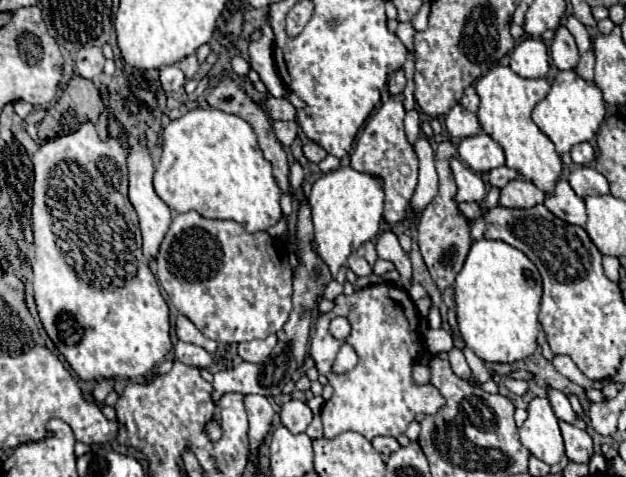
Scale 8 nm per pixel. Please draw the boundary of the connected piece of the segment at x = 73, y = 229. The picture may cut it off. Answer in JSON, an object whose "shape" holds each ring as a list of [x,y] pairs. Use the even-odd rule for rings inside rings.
{"shape":[[[85,121],[77,131],[67,135],[57,135],[51,139],[45,139],[39,149],[33,153],[33,207],[31,207],[31,223],[33,223],[33,245],[35,245],[35,257],[33,257],[33,289],[35,289],[35,303],[39,309],[39,319],[51,337],[51,341],[57,345],[57,349],[65,355],[67,363],[73,367],[73,371],[83,379],[107,379],[107,377],[139,377],[157,367],[165,359],[165,355],[173,349],[171,345],[171,325],[169,325],[169,307],[165,299],[161,297],[161,291],[157,287],[155,275],[151,273],[149,265],[143,259],[141,253],[141,233],[139,233],[139,221],[133,205],[127,197],[127,165],[125,165],[127,151],[121,147],[121,143],[113,137],[109,141],[101,141],[95,125],[91,121]]]}

